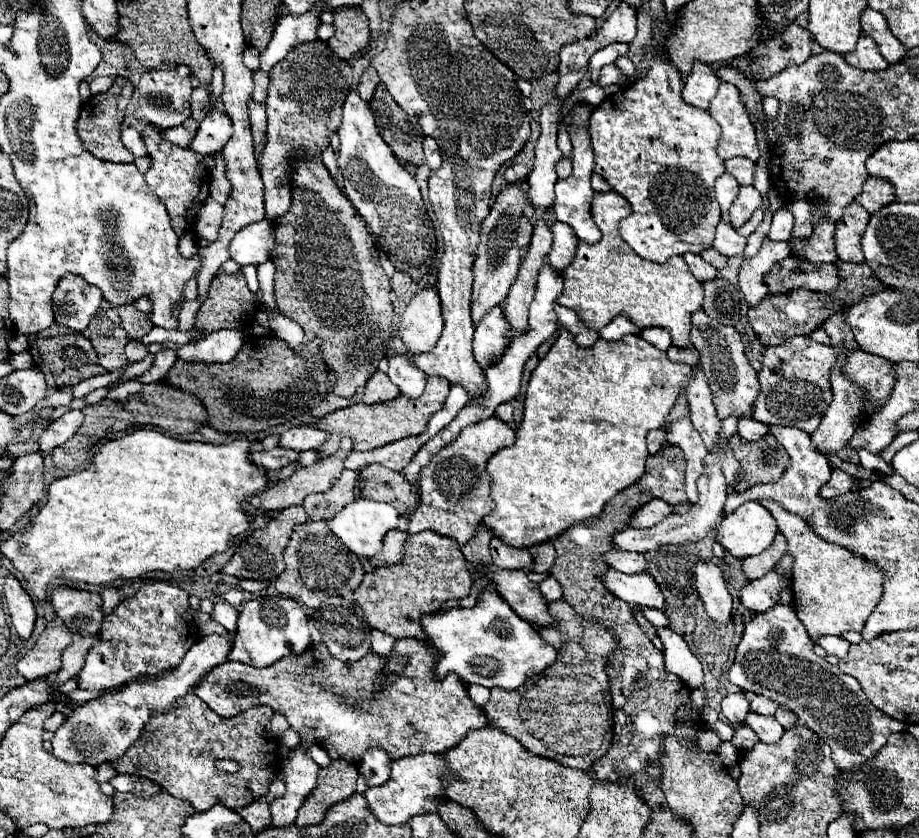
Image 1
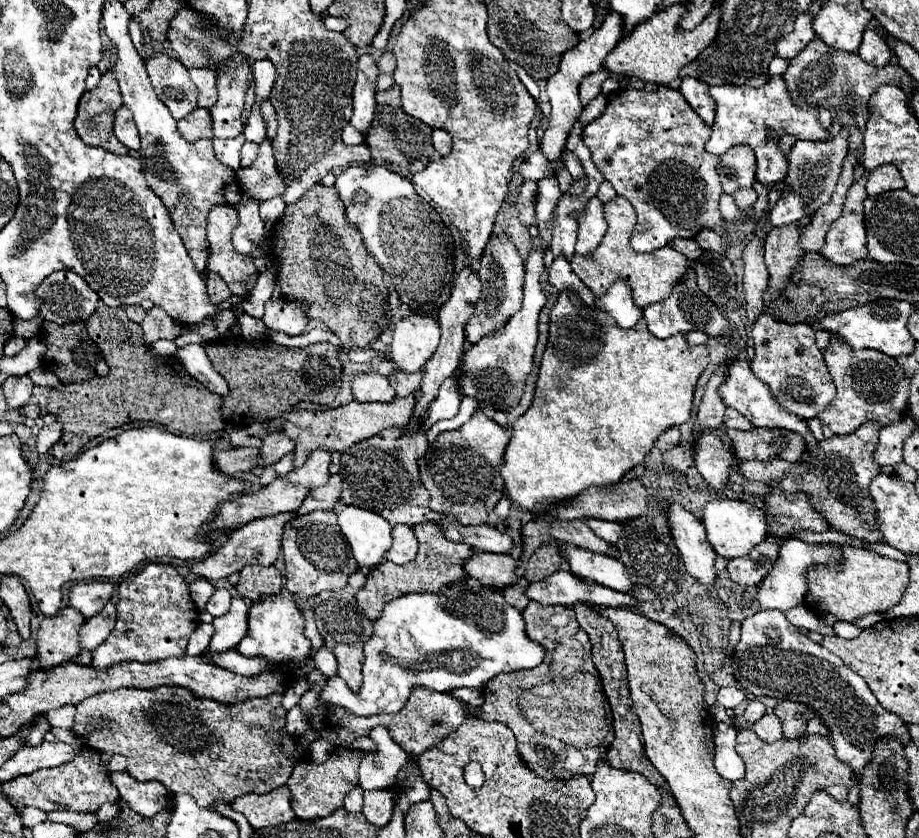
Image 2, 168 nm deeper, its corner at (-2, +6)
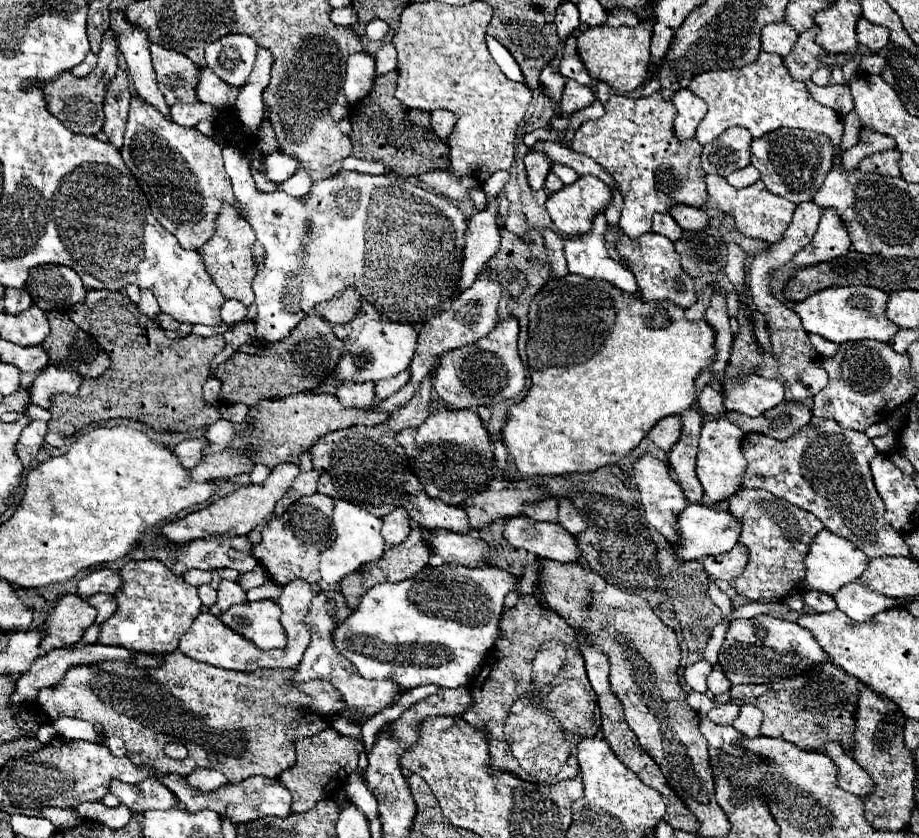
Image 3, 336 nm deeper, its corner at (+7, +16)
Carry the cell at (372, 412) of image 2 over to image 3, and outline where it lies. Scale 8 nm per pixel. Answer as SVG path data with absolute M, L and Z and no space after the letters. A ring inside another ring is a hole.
M292 394L278 400L260 400L250 408L240 432L252 446L258 448L254 460L266 464L268 468L274 468L308 452L310 446L314 446L318 438L326 436L328 432L356 424L376 426L386 422L388 418L390 414L380 408L346 408L334 394Z

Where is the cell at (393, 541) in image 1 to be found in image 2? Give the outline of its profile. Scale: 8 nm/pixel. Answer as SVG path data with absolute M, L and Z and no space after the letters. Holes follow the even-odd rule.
M397 524L393 526L393 546L387 550L385 560L391 560L395 564L407 564L417 554L417 538L411 526Z

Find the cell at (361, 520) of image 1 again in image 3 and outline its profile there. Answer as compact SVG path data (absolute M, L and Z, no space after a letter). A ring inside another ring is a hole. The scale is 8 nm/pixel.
M334 500L334 518L332 520L336 526L336 540L334 540L332 548L320 556L320 574L322 574L322 580L328 584L336 584L346 574L358 570L362 564L378 560L386 550L386 544L380 536L382 520L376 518L374 514L366 512L364 508L350 504L346 500Z

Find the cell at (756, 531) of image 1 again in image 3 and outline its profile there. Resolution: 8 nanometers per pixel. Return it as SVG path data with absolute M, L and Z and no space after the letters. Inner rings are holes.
M688 504L682 516L678 516L678 524L682 530L682 540L672 548L682 560L698 560L702 556L730 552L742 532L742 520L732 516L728 510L716 510L706 504Z

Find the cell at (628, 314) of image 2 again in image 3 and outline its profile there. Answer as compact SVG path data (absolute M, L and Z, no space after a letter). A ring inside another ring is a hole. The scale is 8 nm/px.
M596 214L594 220L592 220L592 230L586 232L586 234L578 234L578 236L572 236L568 240L564 240L564 254L566 254L566 262L568 262L568 270L572 274L580 274L584 278L600 278L600 280L606 280L608 284L612 284L614 288L630 294L630 296L636 296L636 278L634 274L628 270L628 268L622 268L618 262L610 260L608 252L606 252L606 246L604 246L604 232L606 232L606 216L604 214Z

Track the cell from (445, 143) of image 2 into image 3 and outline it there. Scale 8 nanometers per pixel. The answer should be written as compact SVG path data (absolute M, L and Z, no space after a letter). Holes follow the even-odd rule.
M436 110L432 114L432 130L438 138L448 138L450 132L454 128L454 114L452 112L446 112L446 110Z

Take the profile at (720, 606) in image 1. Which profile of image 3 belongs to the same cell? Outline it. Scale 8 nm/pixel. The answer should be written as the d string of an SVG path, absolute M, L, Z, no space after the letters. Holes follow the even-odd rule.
M642 454L634 462L634 478L636 478L636 486L638 486L640 494L642 494L642 506L644 506L648 524L652 524L668 542L678 544L678 540L680 540L678 516L680 516L682 508L688 506L688 500L686 500L682 488L670 476L670 470L660 460L656 460L652 454Z

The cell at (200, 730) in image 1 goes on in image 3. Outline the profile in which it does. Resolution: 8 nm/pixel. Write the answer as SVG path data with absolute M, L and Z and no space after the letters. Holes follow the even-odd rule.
M172 652L172 654L166 654L164 656L164 664L160 668L134 668L130 664L120 664L120 662L102 662L102 664L94 664L94 666L78 666L78 668L72 668L64 680L60 684L56 684L54 688L44 688L38 696L38 704L48 712L48 716L52 720L58 720L62 716L70 716L70 718L80 718L80 720L86 720L94 726L94 730L100 734L100 736L118 736L124 740L126 744L126 750L128 750L128 758L132 764L136 764L138 768L144 768L144 766L150 766L156 774L178 774L182 778L186 778L190 772L198 770L198 768L204 768L204 770L218 770L222 772L230 784L238 784L242 780L246 780L248 776L256 776L256 774L262 774L262 776L268 776L268 778L278 778L286 768L290 768L294 762L296 762L296 752L294 752L294 744L296 740L300 738L306 738L306 736L314 736L316 732L324 730L326 726L330 726L332 722L332 716L334 714L340 714L344 710L344 704L342 704L342 696L340 692L324 682L324 680L310 680L310 682L302 682L294 688L286 688L286 676L290 676L290 670L256 670L256 672L236 672L236 670L224 670L224 668L216 668L212 664L206 664L206 662L198 662L198 660L192 660L188 658L186 654L182 652ZM170 742L176 742L176 744L182 744L186 746L188 750L188 756L184 760L172 760L166 756L164 752L164 746L170 744Z

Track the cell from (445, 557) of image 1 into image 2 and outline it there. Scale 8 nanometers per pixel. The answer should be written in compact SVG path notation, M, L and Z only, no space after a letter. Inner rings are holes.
M419 524L415 526L415 534L419 540L419 552L417 558L411 560L409 564L393 564L393 562L381 562L375 570L371 570L367 574L367 582L365 586L357 592L357 604L363 610L363 614L369 620L377 620L383 612L383 606L393 600L399 598L399 594L407 594L407 592L419 592L419 590L441 590L443 586L451 584L451 582L459 582L465 576L463 570L463 558L471 556L471 548L465 546L463 542L449 542L443 532L439 532L439 528L435 524Z

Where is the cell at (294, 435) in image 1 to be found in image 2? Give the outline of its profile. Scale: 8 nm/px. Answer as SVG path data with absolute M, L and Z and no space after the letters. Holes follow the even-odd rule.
M271 432L263 438L263 446L261 446L261 454L259 454L259 466L255 466L253 472L263 470L271 464L277 464L287 452L293 450L293 442L291 438L283 436L281 432Z

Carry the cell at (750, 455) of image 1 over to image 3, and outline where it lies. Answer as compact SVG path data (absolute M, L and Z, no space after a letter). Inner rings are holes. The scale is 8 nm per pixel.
M782 402L776 408L770 408L756 418L738 412L726 412L726 420L736 424L744 434L760 432L774 440L786 440L794 436L810 422L810 418L812 412L798 402Z

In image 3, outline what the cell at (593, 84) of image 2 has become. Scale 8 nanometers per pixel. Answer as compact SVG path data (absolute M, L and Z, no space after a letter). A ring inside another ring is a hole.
M566 80L566 88L562 96L562 116L582 110L592 100L594 100L594 92L588 86L578 84L576 80Z

